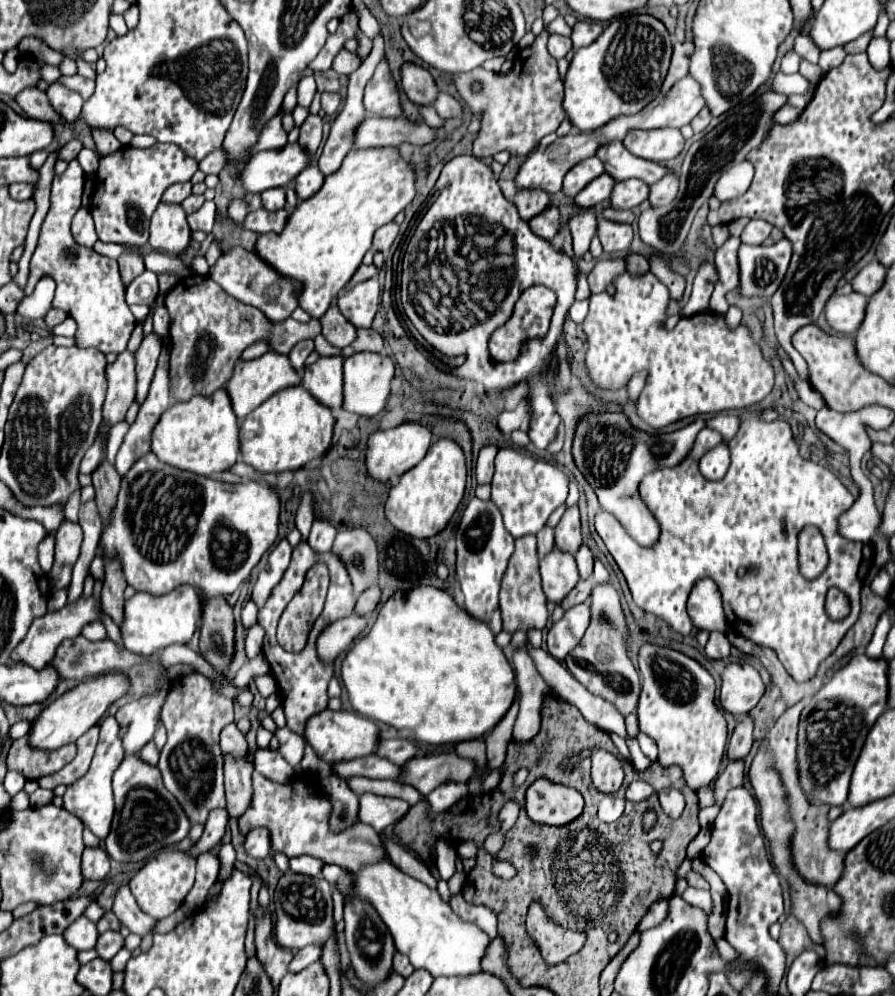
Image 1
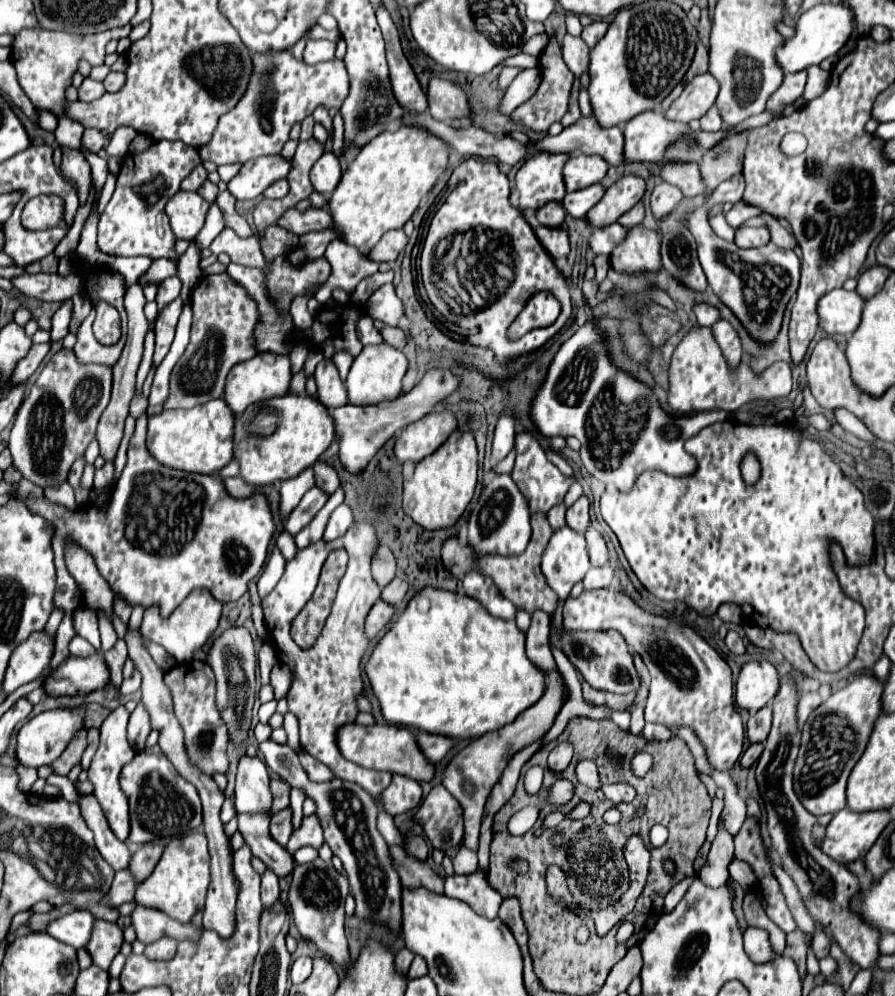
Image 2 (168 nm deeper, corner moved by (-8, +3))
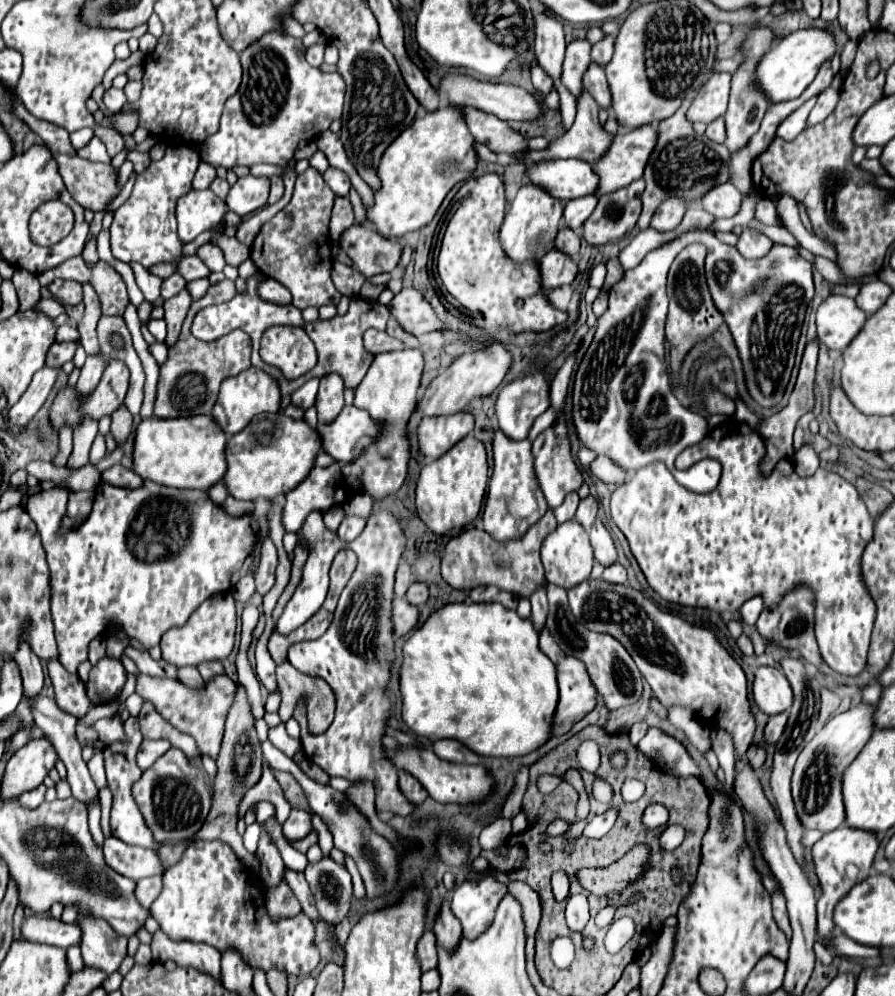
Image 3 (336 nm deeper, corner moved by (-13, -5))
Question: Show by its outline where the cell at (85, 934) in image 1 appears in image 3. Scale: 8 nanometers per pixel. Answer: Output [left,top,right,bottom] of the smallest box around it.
[21,915,81,949]

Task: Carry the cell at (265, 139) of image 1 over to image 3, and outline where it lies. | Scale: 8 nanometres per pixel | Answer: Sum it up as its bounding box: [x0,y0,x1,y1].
[201,35,345,167]

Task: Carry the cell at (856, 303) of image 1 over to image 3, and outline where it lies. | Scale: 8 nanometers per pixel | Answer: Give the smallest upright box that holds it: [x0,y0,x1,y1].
[817,295,867,351]

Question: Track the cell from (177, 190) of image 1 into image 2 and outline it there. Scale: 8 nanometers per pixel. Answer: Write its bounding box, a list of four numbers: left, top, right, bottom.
[182,165,208,191]

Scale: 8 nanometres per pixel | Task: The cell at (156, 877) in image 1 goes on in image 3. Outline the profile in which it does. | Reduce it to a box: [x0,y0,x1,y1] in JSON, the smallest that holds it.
[149,841,319,975]

